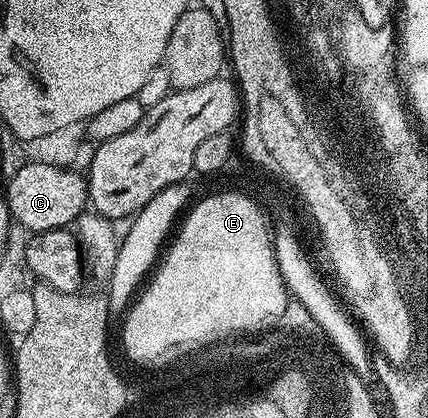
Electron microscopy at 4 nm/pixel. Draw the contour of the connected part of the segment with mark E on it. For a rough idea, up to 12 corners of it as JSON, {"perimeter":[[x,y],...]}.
{"perimeter":[[242,191],[185,214],[127,358],[273,330],[288,290]]}

